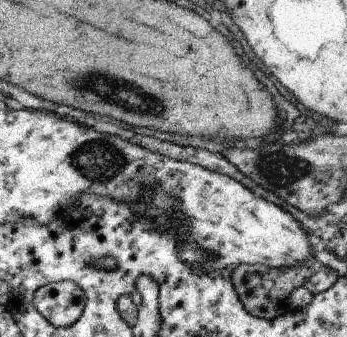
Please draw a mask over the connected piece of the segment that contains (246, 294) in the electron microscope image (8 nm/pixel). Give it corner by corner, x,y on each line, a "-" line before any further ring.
311,258
305,264
297,264
295,268
265,268
265,266
235,266
233,268
233,284
237,288
237,294
243,302
243,306
247,308
247,312
251,312
257,318
267,318
267,320
275,320
277,316
283,316
291,310
291,302
289,296
293,290
301,288
305,284
305,280
309,280
315,272
321,270
321,264
315,262
315,258

